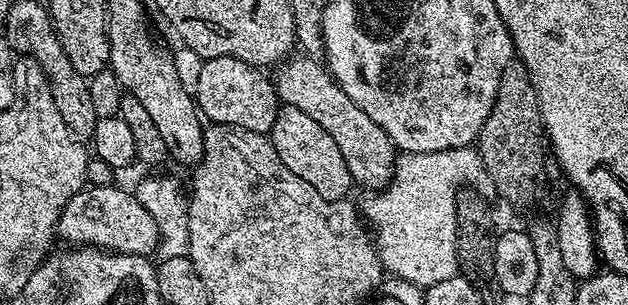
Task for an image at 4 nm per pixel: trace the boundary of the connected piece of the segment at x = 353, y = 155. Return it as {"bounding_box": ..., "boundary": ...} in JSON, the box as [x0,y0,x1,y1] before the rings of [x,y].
{"bounding_box":[273,53,397,192],"boundary":[[[302,53],[292,54],[278,64],[273,71],[275,91],[279,94],[280,104],[301,109],[301,113],[313,117],[345,157],[345,169],[349,169],[352,184],[368,187],[368,192],[382,191],[395,173],[397,148],[394,141],[341,89],[336,79],[331,78],[330,70],[320,60],[310,59]]]}

